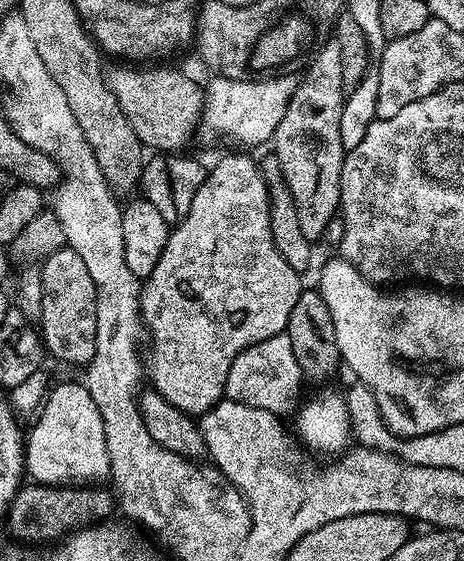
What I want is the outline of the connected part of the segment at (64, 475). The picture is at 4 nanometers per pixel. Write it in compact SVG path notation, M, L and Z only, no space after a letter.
M77 382L77 384L57 384L54 386L53 389L50 390L49 397L46 398L45 405L42 406L41 413L38 414L37 421L35 421L33 424L33 429L31 429L30 432L28 429L28 432L27 432L27 439L25 442L25 472L27 473L28 479L30 481L33 481L39 484L44 484L46 486L89 486L89 485L92 485L94 482L101 482L97 480L108 481L110 479L111 473L109 470L109 455L107 454L107 438L103 434L103 418L99 418L99 406L95 406L95 398L91 398L91 394L85 388L84 383Z

